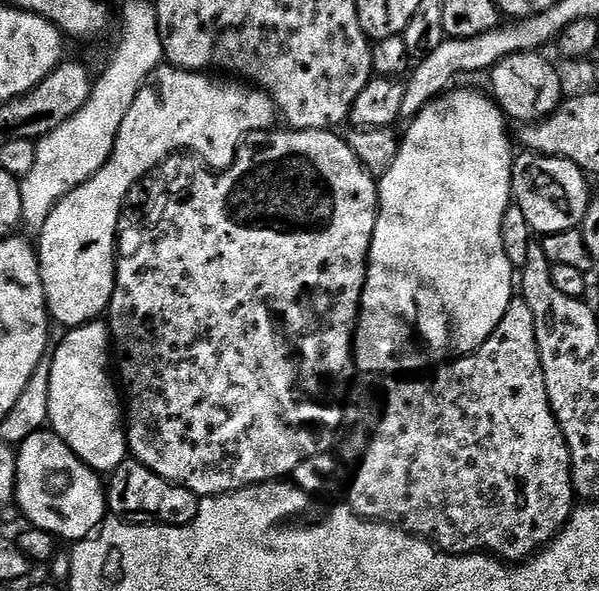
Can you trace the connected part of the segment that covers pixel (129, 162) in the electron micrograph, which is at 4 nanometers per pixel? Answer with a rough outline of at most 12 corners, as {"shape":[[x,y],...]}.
{"shape":[[154,70],[111,158],[38,235],[50,321],[106,315],[123,201],[162,158],[212,171],[270,131],[273,100]]}

